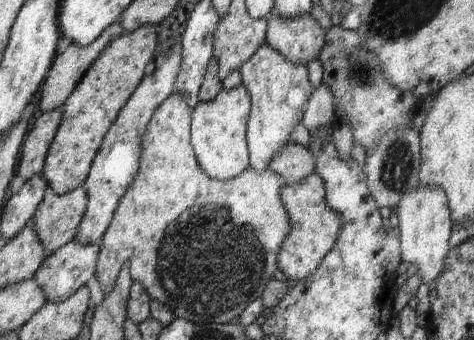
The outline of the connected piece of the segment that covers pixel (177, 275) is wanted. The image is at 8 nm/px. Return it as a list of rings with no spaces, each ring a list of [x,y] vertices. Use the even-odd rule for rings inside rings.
[[[174,92],[153,111],[141,137],[141,156],[139,157],[138,171],[132,180],[132,185],[126,189],[124,195],[120,198],[110,225],[101,237],[95,274],[98,275],[101,288],[106,295],[109,291],[112,291],[123,263],[128,262],[132,279],[139,281],[147,289],[151,299],[163,303],[174,314],[175,318],[182,318],[197,324],[228,324],[232,319],[236,319],[253,301],[261,297],[266,284],[270,279],[273,279],[273,273],[278,268],[277,251],[280,250],[281,243],[284,238],[287,238],[289,232],[288,214],[287,211],[284,211],[281,202],[281,189],[286,183],[283,177],[274,173],[270,168],[263,172],[257,172],[251,166],[248,166],[247,170],[244,170],[240,175],[229,180],[217,180],[208,177],[200,167],[191,144],[191,110],[184,96]]]

